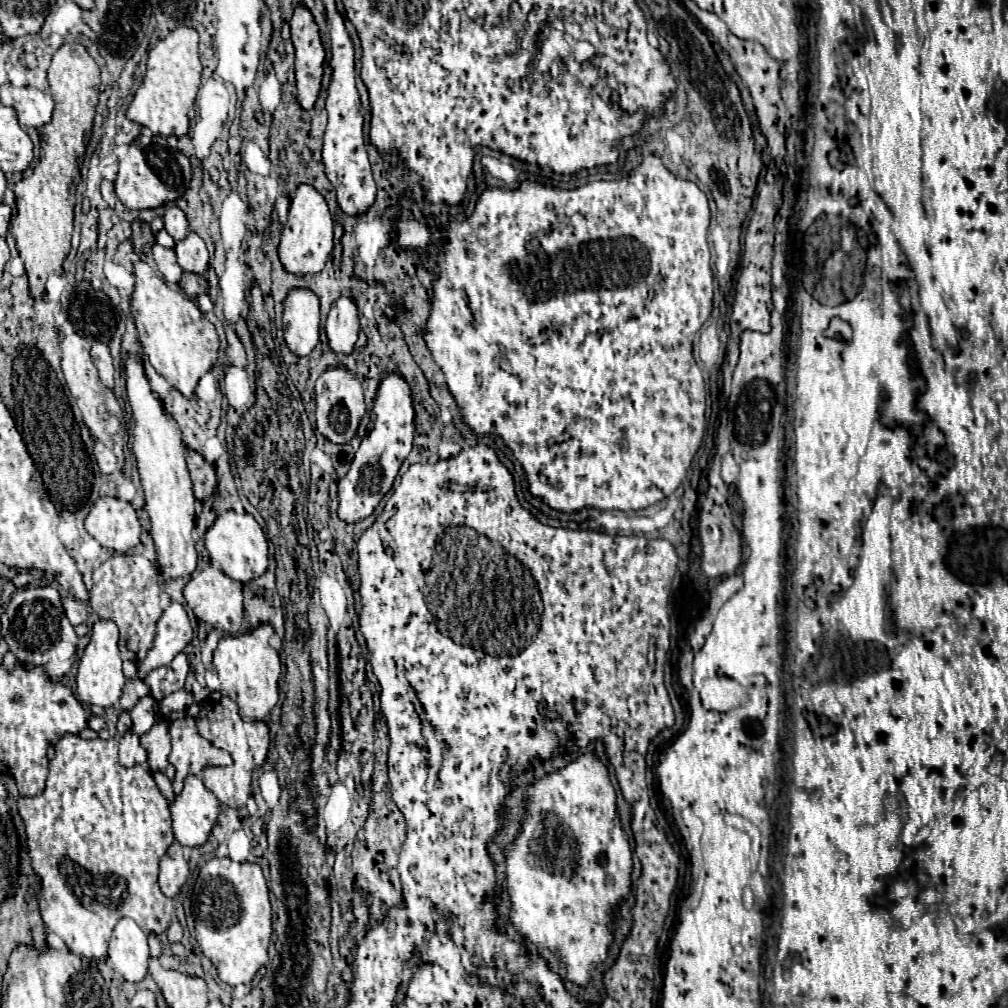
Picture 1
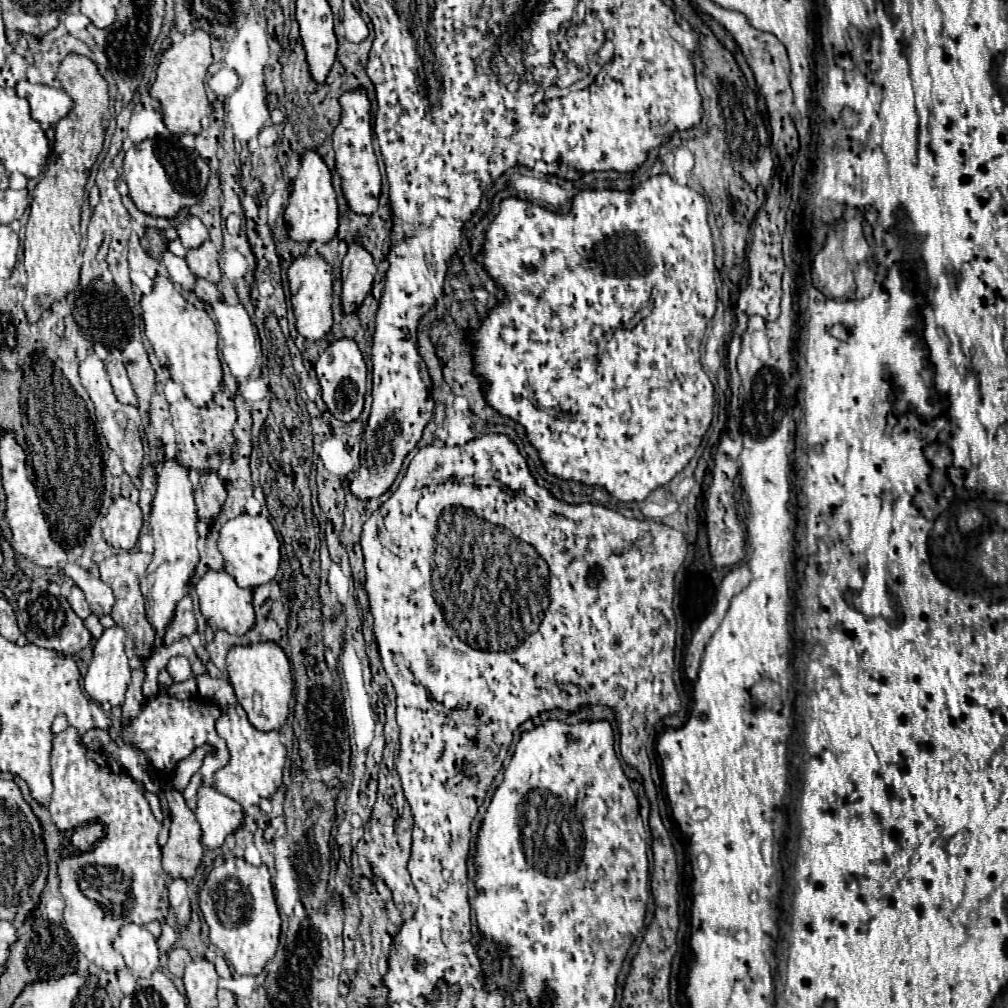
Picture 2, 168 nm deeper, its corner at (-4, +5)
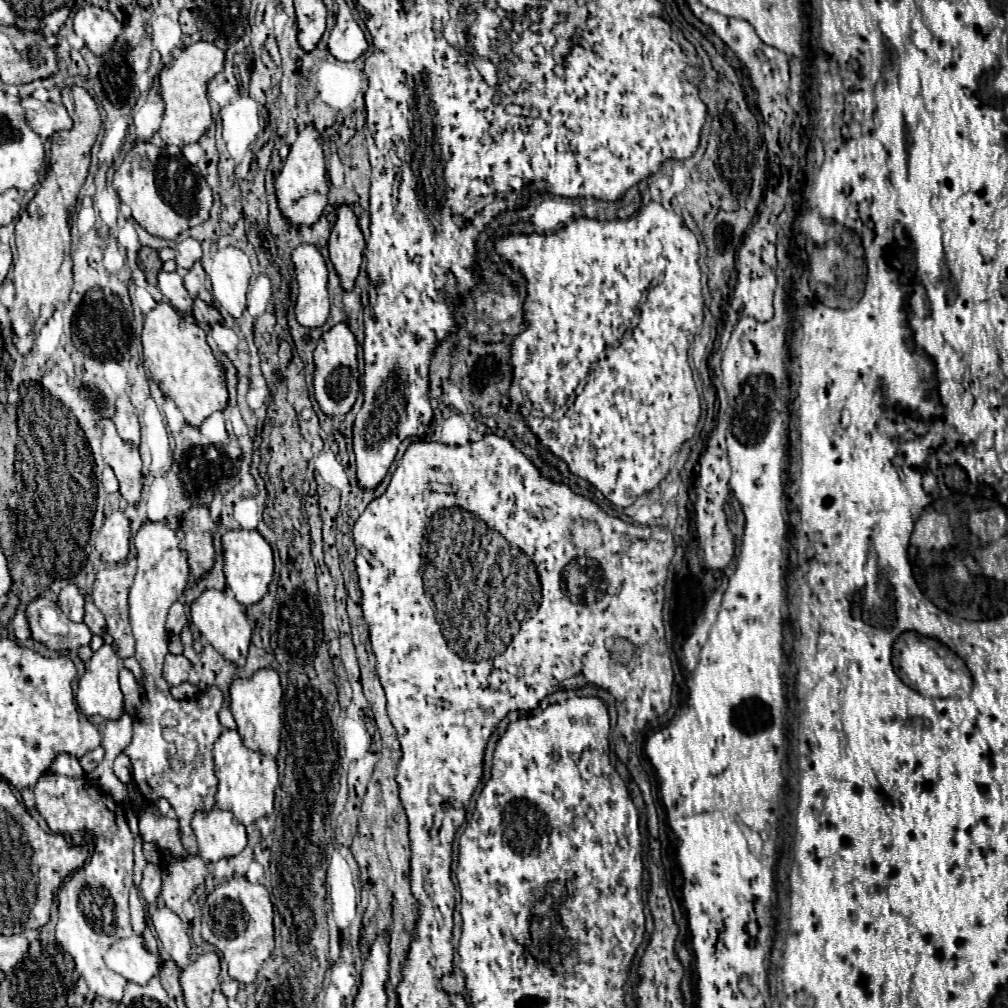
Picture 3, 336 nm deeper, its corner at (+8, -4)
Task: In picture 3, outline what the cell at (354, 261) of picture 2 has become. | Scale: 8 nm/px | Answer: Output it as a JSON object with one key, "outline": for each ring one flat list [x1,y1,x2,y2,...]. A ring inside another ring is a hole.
{"outline":[[340,204,336,212,336,222,330,232,328,248,330,248,330,260,340,276,342,288,352,290,354,280,360,270,362,252,366,248,364,236,358,226,358,216,348,204]]}

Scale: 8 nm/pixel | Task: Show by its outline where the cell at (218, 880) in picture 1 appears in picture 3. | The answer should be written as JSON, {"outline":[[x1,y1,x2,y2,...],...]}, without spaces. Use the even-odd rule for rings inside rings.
{"outline":[[236,874,232,880,216,886,216,890,208,894,202,912,202,938,216,946,222,960,228,964,228,974,242,984,254,982,264,960,274,950,274,912,268,890,262,884,250,884,244,876]]}

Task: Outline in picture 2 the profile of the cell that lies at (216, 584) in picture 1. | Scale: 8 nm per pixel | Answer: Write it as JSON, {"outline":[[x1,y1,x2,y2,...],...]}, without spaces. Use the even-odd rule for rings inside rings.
{"outline":[[208,571,196,583,196,593,200,599,202,615,206,617,212,629,224,629,230,635,244,635,254,625,254,609,252,609,252,589,242,589,234,581,232,575,222,571]]}

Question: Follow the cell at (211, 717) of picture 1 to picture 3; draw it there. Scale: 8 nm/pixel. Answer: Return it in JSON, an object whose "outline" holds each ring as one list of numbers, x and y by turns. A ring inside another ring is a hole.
{"outline":[[226,730,214,744,214,762,218,776,216,806,232,812,242,824,252,824,274,810,274,790,278,786,278,768,272,756,248,750,236,730]]}

